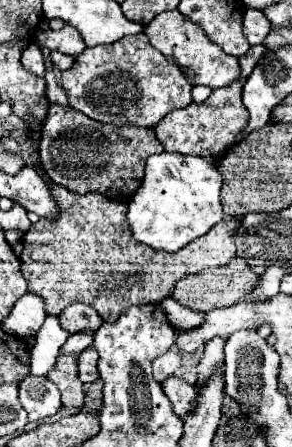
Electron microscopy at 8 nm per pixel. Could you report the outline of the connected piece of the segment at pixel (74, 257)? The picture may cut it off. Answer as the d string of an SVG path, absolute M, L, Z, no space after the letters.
M56 183L50 185L50 195L60 213L56 219L42 217L24 233L24 251L20 257L28 291L44 297L48 315L58 317L66 305L80 301L94 307L106 323L114 323L120 313L134 305L158 305L174 291L174 285L182 277L208 267L228 265L236 257L234 229L242 225L240 219L220 221L178 253L160 253L132 239L126 221L126 203L94 191L80 195Z

